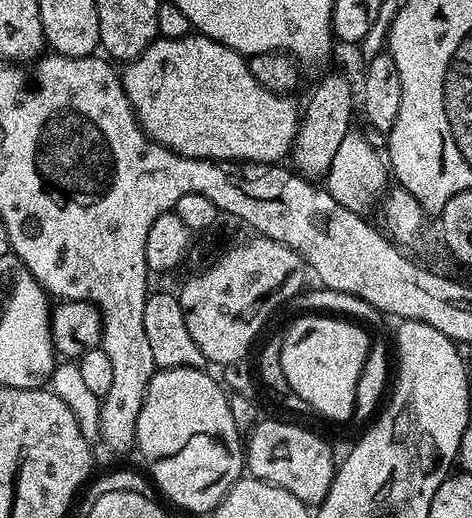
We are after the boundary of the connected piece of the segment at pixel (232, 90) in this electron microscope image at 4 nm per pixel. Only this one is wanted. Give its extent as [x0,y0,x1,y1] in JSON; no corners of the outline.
[121,32,301,164]

